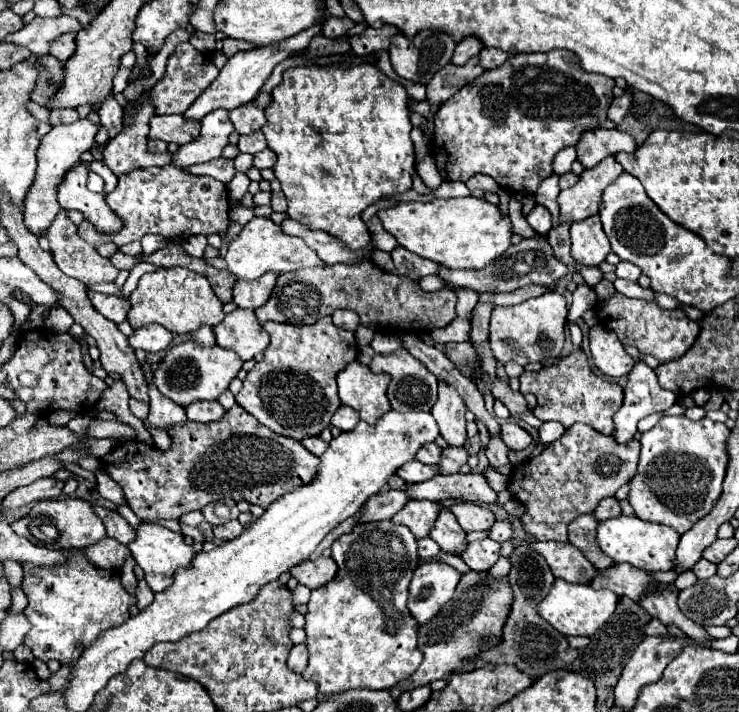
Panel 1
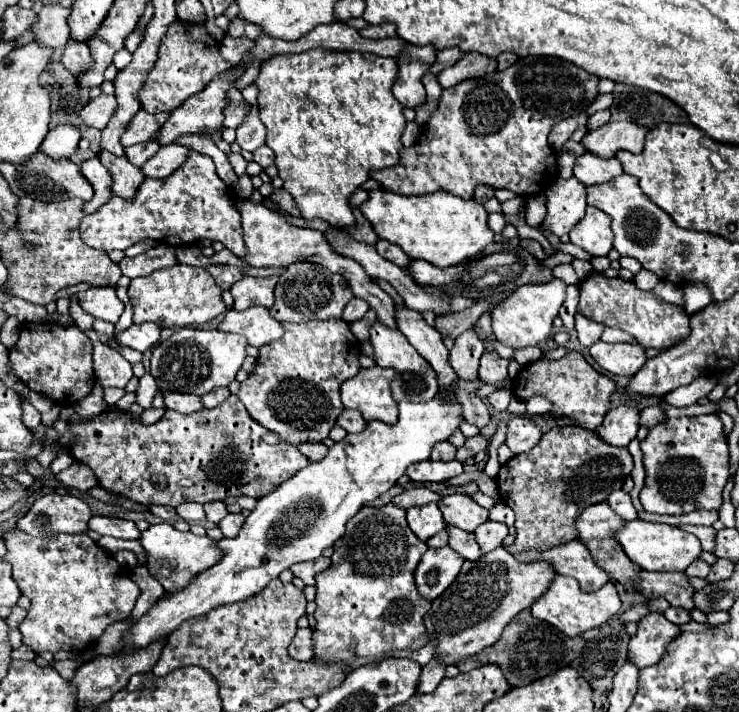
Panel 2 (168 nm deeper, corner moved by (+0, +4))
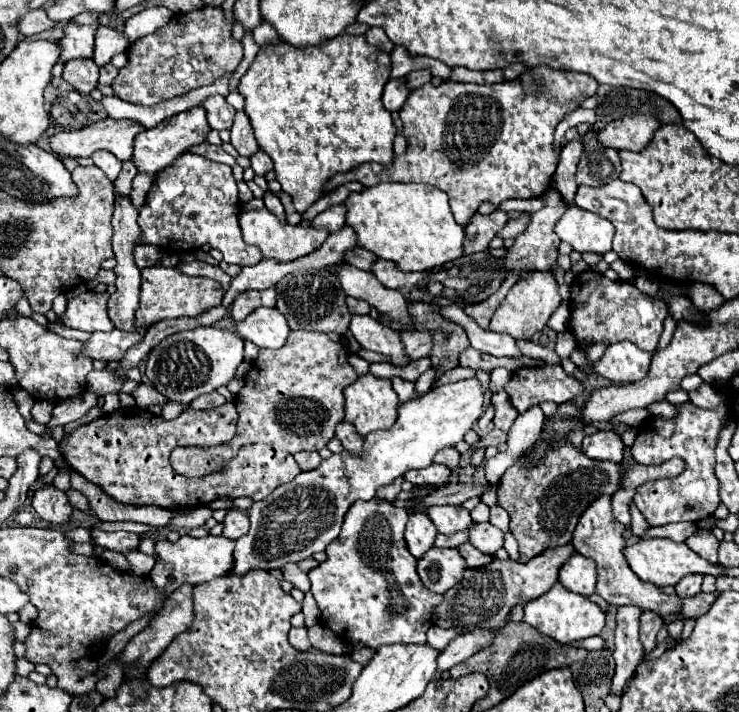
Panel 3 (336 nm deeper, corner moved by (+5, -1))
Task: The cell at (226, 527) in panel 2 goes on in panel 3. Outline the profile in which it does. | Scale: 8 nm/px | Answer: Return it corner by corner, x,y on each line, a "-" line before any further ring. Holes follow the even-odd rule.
229,508
227,514
225,514
225,520
223,520
223,536
227,538
241,538
247,534
249,530
249,518
247,518
247,512
245,510
237,510
237,508

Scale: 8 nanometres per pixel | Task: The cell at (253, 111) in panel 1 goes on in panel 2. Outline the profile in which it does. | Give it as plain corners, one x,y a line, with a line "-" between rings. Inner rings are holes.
232,89
232,93
230,93
230,105
226,107
226,113
224,113
226,115
226,119
224,119
226,127
238,129
244,123
248,113
250,113
250,105
244,101
242,93
238,89

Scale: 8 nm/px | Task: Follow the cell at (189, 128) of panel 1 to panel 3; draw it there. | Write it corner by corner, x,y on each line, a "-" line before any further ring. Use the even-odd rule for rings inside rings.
101,118
81,130
57,132
49,146
57,156
89,158
97,150
107,150
125,162
133,156
133,138
141,130
139,122

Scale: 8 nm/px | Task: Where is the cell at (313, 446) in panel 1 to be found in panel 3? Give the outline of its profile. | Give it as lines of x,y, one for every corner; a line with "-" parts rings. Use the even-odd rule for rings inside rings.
299,452
299,454
295,454
295,460
301,470
315,470
323,462
319,452

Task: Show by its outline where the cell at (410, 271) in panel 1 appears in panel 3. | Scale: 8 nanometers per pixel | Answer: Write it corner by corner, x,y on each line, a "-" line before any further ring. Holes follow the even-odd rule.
355,246
355,248
345,252
345,264
355,266
359,270
369,270
371,262
375,262
375,260
377,260
375,254
371,254
371,252
367,252
367,250
359,248
359,246

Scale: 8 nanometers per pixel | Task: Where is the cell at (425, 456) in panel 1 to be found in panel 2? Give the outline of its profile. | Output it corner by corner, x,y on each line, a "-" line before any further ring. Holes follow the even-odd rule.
440,441
440,443
436,443
432,447
430,459
432,461
452,461
454,455
456,455
456,447
452,443
448,443
448,441

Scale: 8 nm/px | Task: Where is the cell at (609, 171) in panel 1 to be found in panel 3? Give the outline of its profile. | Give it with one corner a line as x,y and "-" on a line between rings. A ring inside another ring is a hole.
551,188
547,190
547,194
543,194
543,198
545,198
545,208
531,214
531,220
529,220
525,232
515,238
513,246
507,248
507,254
501,258
503,266
511,274
523,274
527,270
543,270
543,272
547,272
547,270
551,270
551,264
557,262
557,250
559,250
561,240
555,234
555,224
567,212
567,208
571,208
571,206
567,206
559,198
559,194
555,190
551,190

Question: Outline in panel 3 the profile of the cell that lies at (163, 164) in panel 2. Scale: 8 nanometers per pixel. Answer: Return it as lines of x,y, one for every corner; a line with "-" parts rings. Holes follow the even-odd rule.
137,174
135,180
133,180
133,190
131,190
131,204
141,210
143,204
145,204
145,198
147,198
147,192
151,188
151,182
153,182
153,176
149,174

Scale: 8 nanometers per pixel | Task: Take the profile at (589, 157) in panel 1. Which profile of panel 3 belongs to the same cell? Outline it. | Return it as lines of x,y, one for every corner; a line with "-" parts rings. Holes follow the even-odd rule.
645,114
625,116
607,124
605,130
599,132
599,140
615,150
631,150
641,152
653,138
655,130
659,128
659,120

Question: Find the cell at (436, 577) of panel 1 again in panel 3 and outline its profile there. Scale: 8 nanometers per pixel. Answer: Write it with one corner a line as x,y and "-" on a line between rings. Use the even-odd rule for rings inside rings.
431,548
417,562
417,572
421,582
431,590
445,594
451,586
455,586
467,570
463,556
457,548

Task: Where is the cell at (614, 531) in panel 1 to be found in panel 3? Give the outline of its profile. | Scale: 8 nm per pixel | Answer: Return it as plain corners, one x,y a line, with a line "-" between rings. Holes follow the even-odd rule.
653,538
653,540
641,540
633,546
625,548
625,556
627,562
631,566
631,570
645,582
655,584
657,588
667,588
667,586
675,586
683,576
687,574
701,574
701,576
723,576
723,568
719,564
711,564
707,560
703,560
699,554
695,554
687,544
677,544
673,540
667,538

